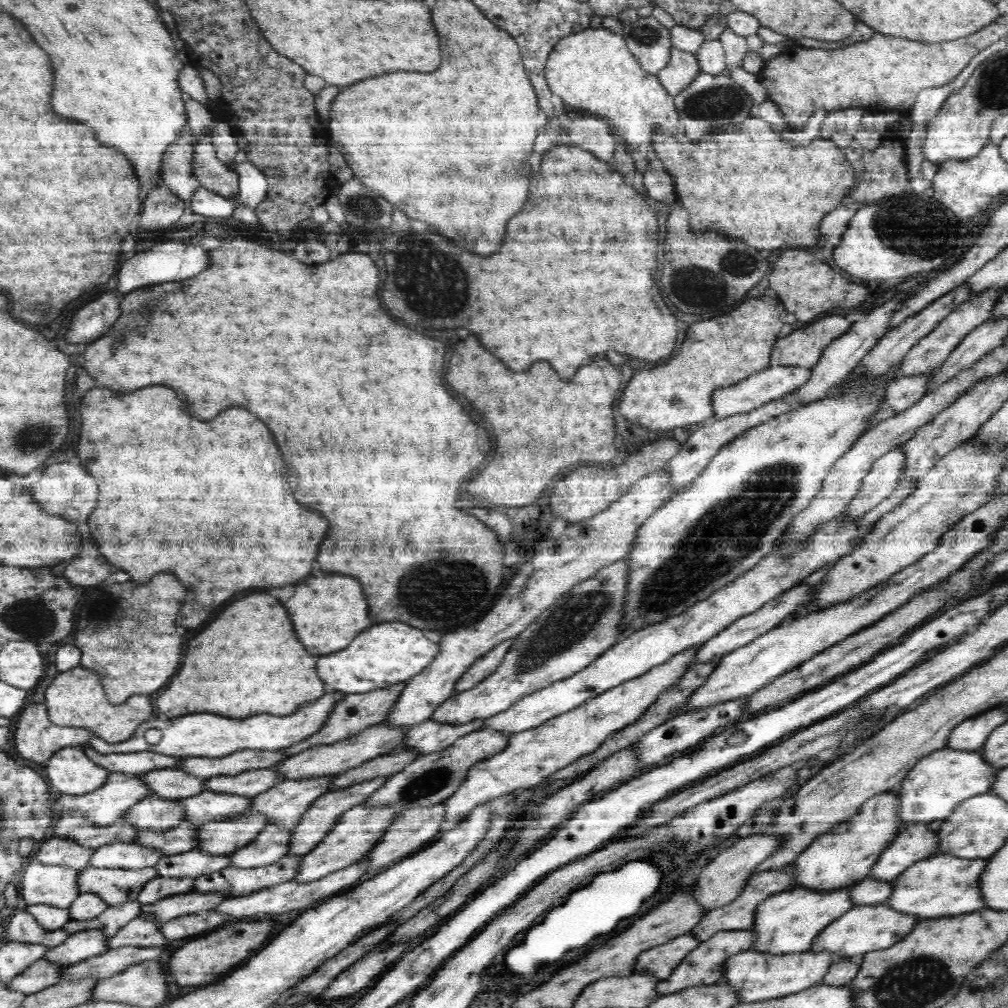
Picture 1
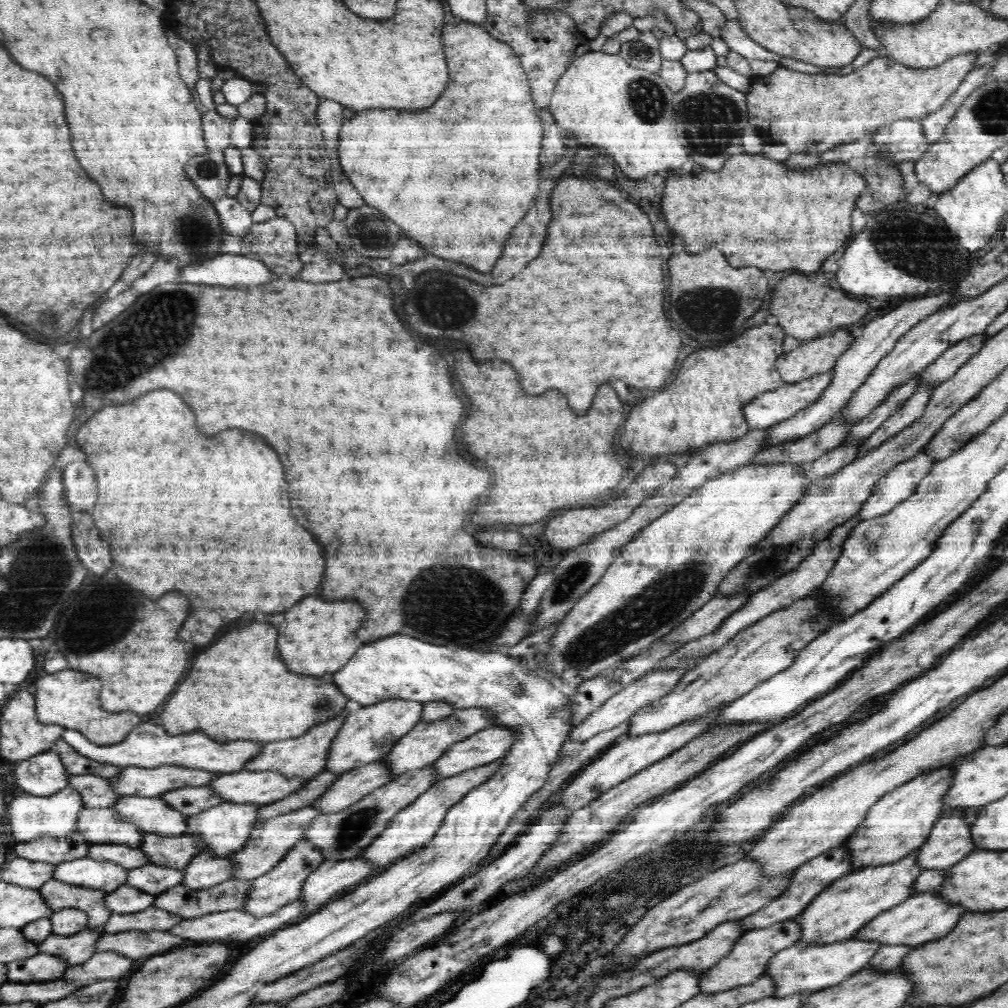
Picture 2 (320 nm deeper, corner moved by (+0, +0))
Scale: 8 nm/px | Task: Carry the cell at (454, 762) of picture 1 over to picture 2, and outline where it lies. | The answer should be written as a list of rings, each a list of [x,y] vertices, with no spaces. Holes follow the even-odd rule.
[[[435,764],[408,772],[398,779],[388,782],[385,786],[373,790],[346,809],[318,816],[313,823],[309,824],[304,839],[309,840],[311,844],[316,844],[317,848],[324,853],[324,860],[328,862],[352,860],[356,856],[361,856],[363,850],[382,834],[382,831],[389,826],[398,812],[413,804],[414,799],[433,787],[436,782],[437,766]]]

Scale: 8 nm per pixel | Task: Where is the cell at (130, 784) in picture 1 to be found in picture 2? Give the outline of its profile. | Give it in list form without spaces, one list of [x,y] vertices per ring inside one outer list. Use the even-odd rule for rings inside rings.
[[[69,786],[48,796],[34,796],[21,793],[8,804],[8,826],[10,836],[18,843],[28,842],[40,836],[50,838],[62,838],[77,830],[77,820],[81,812],[86,809],[85,801],[81,799],[81,793],[76,788]]]

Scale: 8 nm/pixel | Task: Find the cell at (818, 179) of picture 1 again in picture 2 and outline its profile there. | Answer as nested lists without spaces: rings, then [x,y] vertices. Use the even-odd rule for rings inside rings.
[[[738,154],[724,162],[720,172],[702,170],[700,176],[672,174],[665,182],[666,196],[662,198],[662,212],[672,236],[682,238],[686,252],[702,252],[706,248],[728,250],[722,252],[734,268],[740,264],[756,264],[772,272],[818,272],[820,266],[852,236],[850,216],[867,181],[845,162],[816,164],[814,170],[788,170],[782,162],[772,162],[760,154]]]

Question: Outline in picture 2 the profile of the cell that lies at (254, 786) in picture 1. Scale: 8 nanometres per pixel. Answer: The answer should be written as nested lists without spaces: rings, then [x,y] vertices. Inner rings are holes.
[[[206,785],[177,788],[162,793],[160,797],[166,805],[186,816],[200,814],[222,804],[221,796],[213,794],[213,788],[208,788]]]

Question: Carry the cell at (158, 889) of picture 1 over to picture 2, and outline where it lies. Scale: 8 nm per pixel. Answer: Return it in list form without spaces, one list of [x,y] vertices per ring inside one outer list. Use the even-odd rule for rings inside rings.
[[[124,884],[122,887],[107,893],[104,898],[105,907],[109,908],[112,914],[128,914],[128,912],[140,912],[145,908],[152,907],[156,895],[142,892],[140,889]]]

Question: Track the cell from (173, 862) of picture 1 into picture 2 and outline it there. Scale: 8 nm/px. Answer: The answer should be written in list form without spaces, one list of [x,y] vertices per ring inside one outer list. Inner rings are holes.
[[[150,862],[141,867],[129,869],[128,873],[129,878],[126,880],[126,885],[156,896],[182,884],[182,880],[185,879],[183,869]]]

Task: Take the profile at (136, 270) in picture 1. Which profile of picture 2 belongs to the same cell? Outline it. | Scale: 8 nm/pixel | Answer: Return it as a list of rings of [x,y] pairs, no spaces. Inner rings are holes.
[[[220,253],[218,258],[194,264],[182,270],[182,280],[192,284],[210,284],[210,286],[262,286],[272,282],[272,272],[258,262],[254,256]]]

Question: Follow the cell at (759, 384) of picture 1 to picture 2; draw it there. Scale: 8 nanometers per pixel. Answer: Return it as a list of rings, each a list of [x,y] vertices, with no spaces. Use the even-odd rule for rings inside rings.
[[[833,370],[820,372],[814,376],[807,377],[806,380],[783,383],[780,388],[760,393],[754,400],[750,400],[748,404],[742,406],[742,412],[748,426],[752,429],[767,428],[796,415],[823,396],[826,388],[830,386],[832,376],[834,376]]]

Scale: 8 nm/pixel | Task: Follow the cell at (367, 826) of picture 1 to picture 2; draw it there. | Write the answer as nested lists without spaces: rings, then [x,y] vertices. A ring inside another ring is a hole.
[[[302,839],[291,848],[286,856],[280,860],[268,874],[254,879],[253,889],[250,890],[248,899],[241,906],[244,912],[253,913],[254,916],[266,916],[276,912],[285,904],[298,901],[302,891],[305,890],[306,880],[324,862],[324,853],[316,844],[311,844],[309,840]]]

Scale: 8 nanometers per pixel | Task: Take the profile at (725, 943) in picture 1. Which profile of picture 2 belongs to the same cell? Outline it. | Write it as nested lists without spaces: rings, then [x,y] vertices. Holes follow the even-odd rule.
[[[794,919],[774,923],[766,928],[748,930],[734,942],[734,948],[730,948],[730,952],[718,964],[698,973],[698,990],[702,993],[716,993],[744,984],[752,984],[754,980],[765,975],[764,966],[770,962],[770,958],[776,952],[794,946],[798,942],[800,942],[799,926]]]

